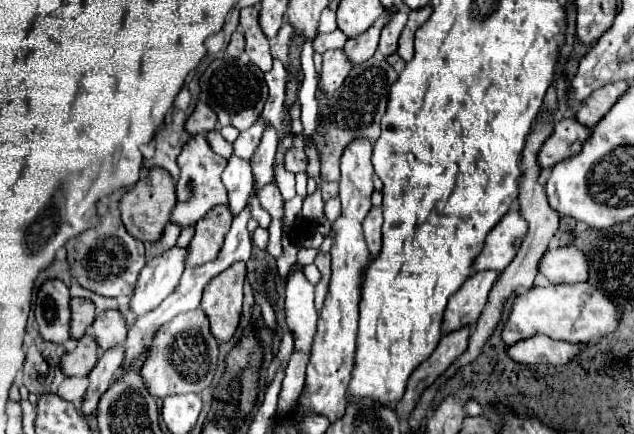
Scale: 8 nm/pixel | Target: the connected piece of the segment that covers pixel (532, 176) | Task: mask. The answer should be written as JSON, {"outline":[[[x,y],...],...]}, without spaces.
{"outline":[[[542,114],[542,116],[538,116],[538,120],[536,120],[536,124],[534,124],[534,128],[532,128],[532,132],[530,132],[530,136],[528,136],[528,140],[526,140],[526,146],[524,146],[524,152],[522,152],[522,160],[520,160],[522,176],[520,176],[518,206],[520,206],[520,214],[522,214],[522,218],[528,222],[528,234],[524,236],[524,240],[522,240],[522,244],[520,244],[520,250],[518,250],[518,254],[514,256],[514,260],[504,268],[504,272],[498,276],[496,284],[494,284],[494,288],[490,290],[488,304],[486,304],[486,308],[482,310],[482,314],[480,314],[480,318],[478,318],[478,324],[476,324],[476,330],[474,330],[472,336],[470,336],[468,350],[462,354],[462,358],[458,358],[458,360],[454,362],[452,368],[448,368],[448,370],[444,372],[444,376],[442,376],[436,384],[444,382],[444,380],[446,380],[450,374],[454,374],[460,366],[472,362],[472,360],[480,354],[484,342],[490,338],[490,334],[494,332],[494,328],[496,328],[496,324],[498,324],[498,320],[500,320],[502,302],[504,302],[510,294],[520,292],[520,290],[528,290],[528,288],[534,286],[534,278],[538,276],[538,262],[540,262],[542,254],[546,252],[546,248],[548,248],[552,236],[556,234],[556,230],[558,230],[558,218],[560,218],[558,212],[554,212],[554,210],[550,208],[550,204],[548,204],[548,200],[546,200],[546,192],[544,192],[544,188],[538,186],[538,182],[536,182],[536,178],[538,178],[538,174],[540,174],[540,172],[538,172],[538,164],[536,164],[538,146],[544,144],[544,140],[552,134],[552,130],[554,130],[554,120],[552,120],[552,116],[550,116],[550,114]]]}

